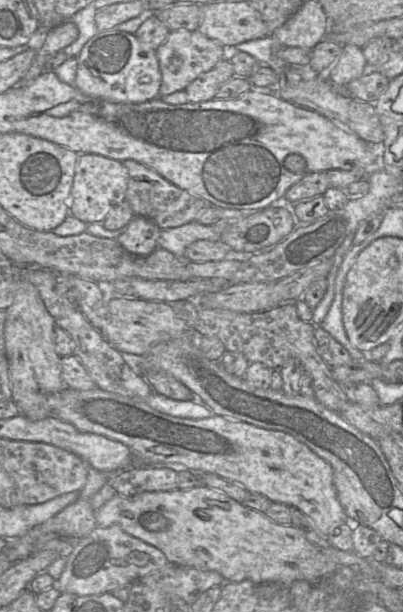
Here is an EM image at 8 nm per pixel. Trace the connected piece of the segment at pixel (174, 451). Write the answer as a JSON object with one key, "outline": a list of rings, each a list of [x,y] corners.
{"outline":[[[69,387],[49,398],[53,415],[72,424],[81,432],[94,433],[126,445],[133,456],[129,468],[171,468],[177,473],[189,470],[197,475],[215,474],[243,486],[252,494],[260,494],[274,503],[299,509],[309,517],[318,534],[328,535],[332,528],[346,524],[355,529],[359,524],[346,515],[333,484],[331,465],[293,436],[277,430],[268,430],[223,416],[203,419],[171,416],[150,407],[145,400],[106,392],[97,387],[75,390]]]}

